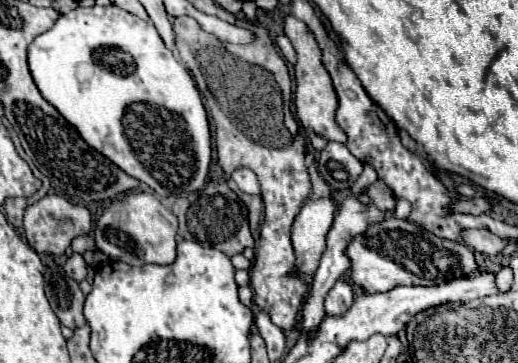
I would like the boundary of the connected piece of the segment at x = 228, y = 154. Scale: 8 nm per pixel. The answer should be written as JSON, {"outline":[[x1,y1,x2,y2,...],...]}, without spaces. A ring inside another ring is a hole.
{"outline":[[176,18,174,34,176,46,180,48,180,58,186,62,190,74,194,76,196,86,214,118,216,152,222,170,230,174,236,168,244,166,250,168,260,180,266,212,255,247,254,264,250,268,250,286,254,290,253,298,258,308,266,310,270,320,278,328,290,330,296,324,300,304,308,292,308,284,300,282,300,278,288,276,290,268,294,266,290,226,294,222,294,216,300,212,302,202,310,196,310,178,304,166,306,146,298,136,298,124,290,112,290,72,286,68,286,62,278,56,268,30,262,26,258,26,258,46,236,44,226,48,228,44,204,32,192,18],[278,86,282,88,282,92,286,92,284,108,284,94,278,94],[290,134,294,134,294,142,288,140],[274,140,282,140,282,150,270,150,270,146,274,146]]}

